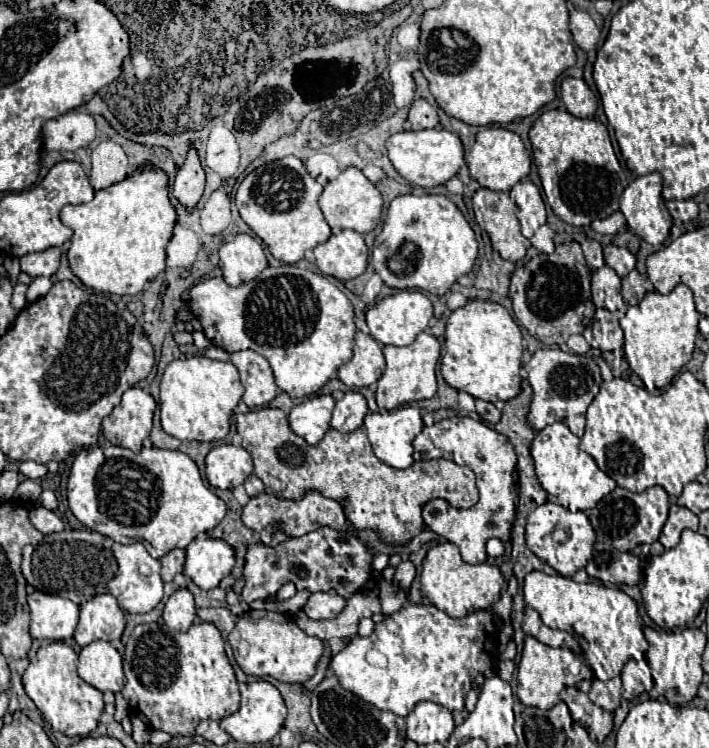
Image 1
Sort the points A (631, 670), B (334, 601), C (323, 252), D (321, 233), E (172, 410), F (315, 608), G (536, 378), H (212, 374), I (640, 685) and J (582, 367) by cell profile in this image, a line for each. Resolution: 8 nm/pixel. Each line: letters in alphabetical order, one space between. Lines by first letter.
A I
B F
C
D
E H
G J

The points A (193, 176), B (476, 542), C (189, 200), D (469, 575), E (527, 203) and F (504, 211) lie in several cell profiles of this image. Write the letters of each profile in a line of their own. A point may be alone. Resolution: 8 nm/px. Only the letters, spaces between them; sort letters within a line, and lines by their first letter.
A C
B
D
E
F

